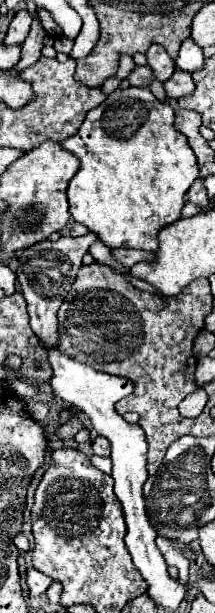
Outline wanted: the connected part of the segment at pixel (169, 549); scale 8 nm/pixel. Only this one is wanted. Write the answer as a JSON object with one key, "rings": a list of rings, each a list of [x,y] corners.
{"rings":[[[158,538],[158,540],[156,540],[156,546],[162,550],[168,566],[176,566],[176,568],[178,568],[178,580],[180,580],[182,584],[186,584],[186,582],[188,582],[188,560],[182,556],[180,548],[178,548],[176,544],[168,542],[166,538]]]}

